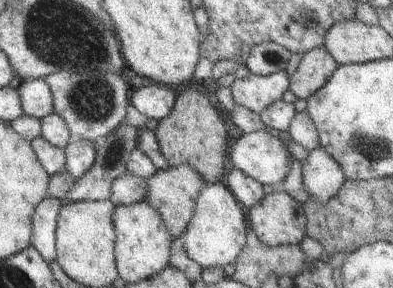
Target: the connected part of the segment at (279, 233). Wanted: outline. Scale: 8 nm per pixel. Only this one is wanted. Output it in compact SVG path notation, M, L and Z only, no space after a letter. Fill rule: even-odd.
M282 189L274 192L244 210L247 229L265 247L299 244L305 236L305 217L301 204Z

